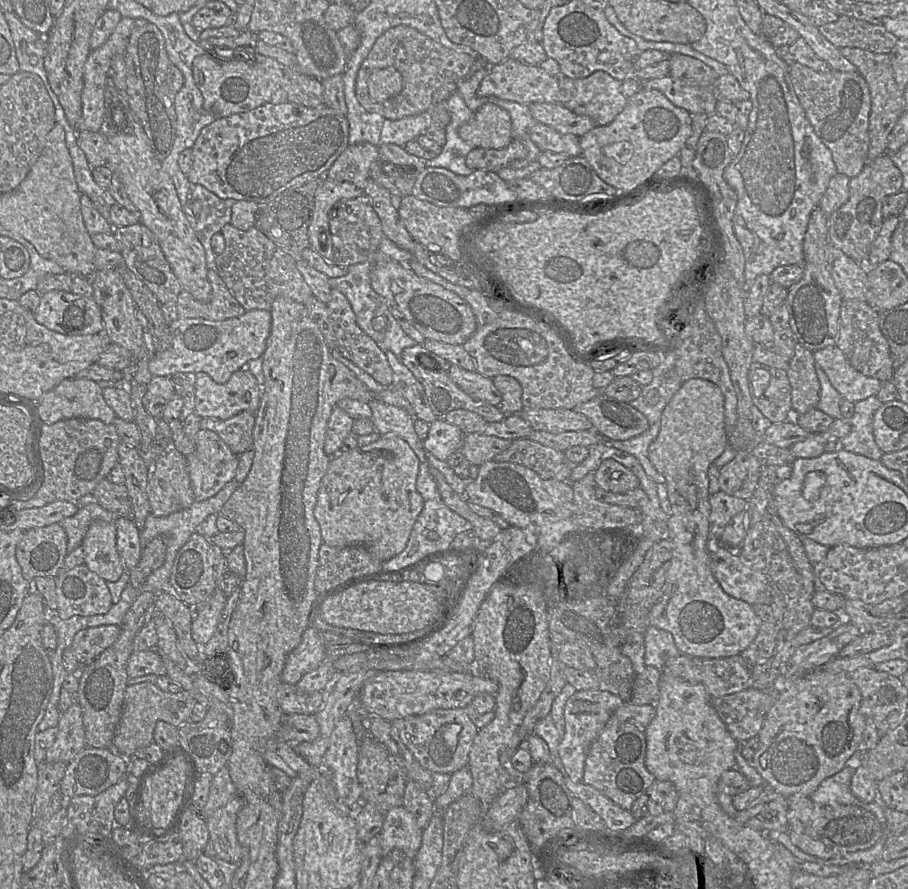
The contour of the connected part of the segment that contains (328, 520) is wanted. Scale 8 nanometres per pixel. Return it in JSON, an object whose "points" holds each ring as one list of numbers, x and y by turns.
{"points":[[382,435,368,445,333,456,314,508,322,543,331,547,365,546,380,561,402,552,424,506,416,489,419,464,408,443,394,435]]}

